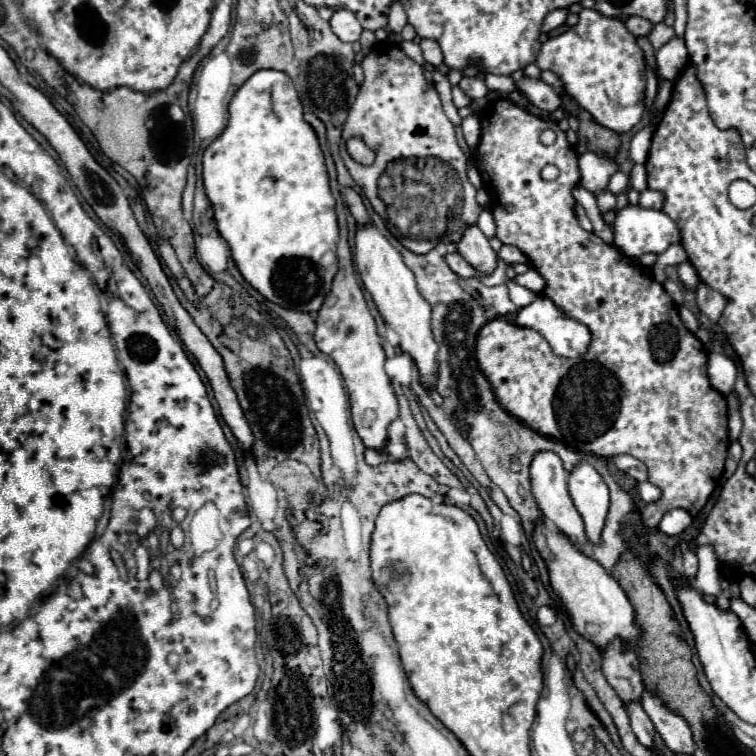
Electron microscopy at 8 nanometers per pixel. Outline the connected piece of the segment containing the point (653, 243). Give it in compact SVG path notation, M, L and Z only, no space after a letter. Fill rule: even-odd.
M627 205L615 217L615 247L627 257L641 257L643 253L663 253L669 245L679 243L677 225L663 213L643 207Z

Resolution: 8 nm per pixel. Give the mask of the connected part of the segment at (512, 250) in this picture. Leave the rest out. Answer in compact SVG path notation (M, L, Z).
M503 245L497 255L499 255L499 259L501 259L507 267L509 267L509 265L517 265L517 263L529 265L529 259L527 259L517 247L513 247L513 245Z

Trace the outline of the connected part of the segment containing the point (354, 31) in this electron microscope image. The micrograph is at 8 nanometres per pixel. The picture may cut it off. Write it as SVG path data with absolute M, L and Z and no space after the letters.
M337 9L337 11L333 13L333 17L331 17L329 23L331 23L333 33L335 33L341 41L345 41L345 43L355 43L355 41L359 41L363 27L361 27L361 23L357 21L357 17L355 17L351 11L347 11L347 9Z

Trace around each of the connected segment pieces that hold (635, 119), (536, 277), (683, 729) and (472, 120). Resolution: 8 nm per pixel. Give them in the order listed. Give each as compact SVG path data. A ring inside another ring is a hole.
M583 9L575 27L543 43L537 67L541 71L553 71L563 81L571 99L587 109L599 125L619 135L631 131L643 117L647 83L645 55L635 35L617 17L605 17L595 9Z
M529 269L529 271L523 273L523 275L517 275L517 277L515 277L515 283L519 283L521 287L533 291L535 295L545 289L545 279L543 279L535 269Z
M647 689L641 695L641 703L647 715L651 717L651 721L655 723L655 729L663 737L665 745L675 753L693 755L695 743L693 743L693 735L687 721L681 715L673 713L669 707L665 707L663 699L649 693Z
M477 115L465 117L463 123L461 123L461 129L463 129L463 135L465 135L465 141L467 141L469 149L475 149L475 145L479 143L479 135L481 135L479 117L477 117Z

